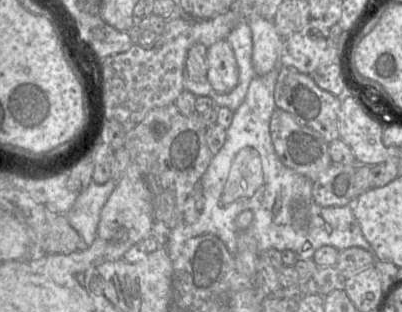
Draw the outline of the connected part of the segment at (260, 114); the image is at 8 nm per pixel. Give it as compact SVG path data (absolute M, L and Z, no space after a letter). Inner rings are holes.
M277 66L264 76L254 76L249 83L245 97L239 107L233 111L231 124L226 129L226 140L219 152L212 156L210 164L195 191L195 200L199 217L196 222L171 229L169 243L181 243L189 238L212 234L219 238L231 254L236 253L238 229L231 226L236 215L243 210L253 213L251 223L253 234L257 239L260 252L274 249L279 252L295 252L302 260L312 259L315 251L322 246L332 246L339 251L351 247L371 250L371 245L364 237L362 230L350 208L321 207L312 196L312 181L302 174L285 166L277 156L270 135L270 119L277 109L274 101L274 85L278 76ZM241 152L247 152L247 173L240 178L240 184L228 195L222 195L223 184L230 168Z

